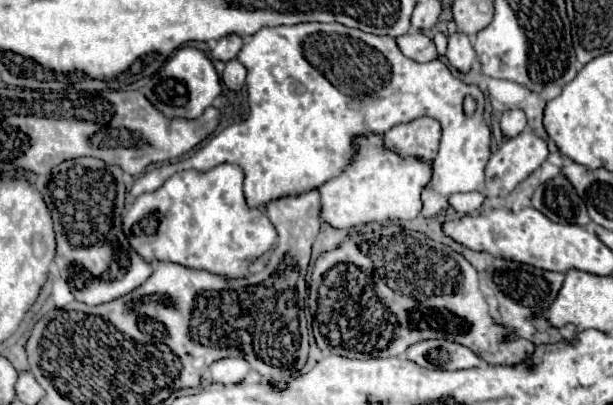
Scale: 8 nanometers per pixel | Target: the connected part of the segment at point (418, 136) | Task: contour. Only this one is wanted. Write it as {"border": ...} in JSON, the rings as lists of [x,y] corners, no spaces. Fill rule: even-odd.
{"border":[[[421,117],[417,121],[395,125],[385,133],[385,147],[401,157],[415,157],[419,161],[433,161],[437,155],[441,137],[441,127],[431,117]]]}

